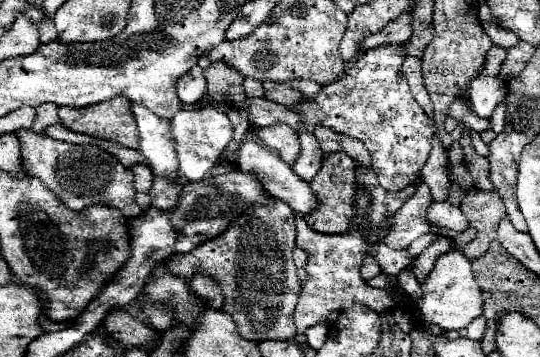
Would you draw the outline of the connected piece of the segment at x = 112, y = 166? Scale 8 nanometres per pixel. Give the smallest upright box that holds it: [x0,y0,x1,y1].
[16,129,142,219]

